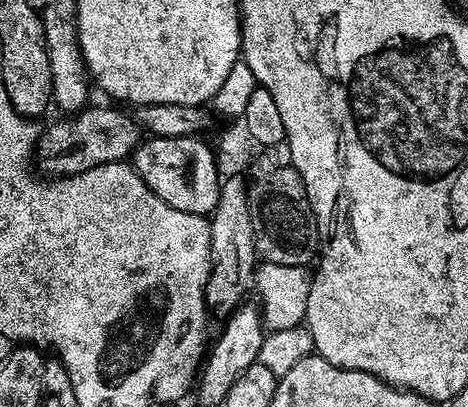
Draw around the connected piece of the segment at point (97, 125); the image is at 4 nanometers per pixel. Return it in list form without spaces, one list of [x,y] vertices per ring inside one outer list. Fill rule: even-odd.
[[[92,103],[79,113],[60,120],[64,121],[50,126],[45,133],[43,130],[37,136],[34,154],[35,168],[44,175],[52,173],[53,178],[82,175],[106,163],[128,161],[142,140],[142,130],[135,116],[131,112],[122,113],[118,109],[111,109],[108,105]]]

